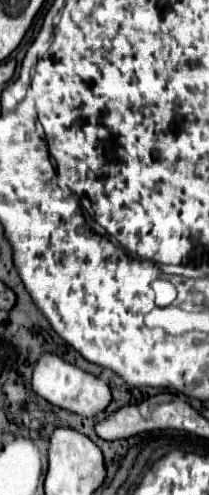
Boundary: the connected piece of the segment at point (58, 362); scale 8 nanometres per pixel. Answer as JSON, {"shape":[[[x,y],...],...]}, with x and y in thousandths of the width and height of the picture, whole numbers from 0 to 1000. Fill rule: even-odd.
{"shape":[[[206,713],[167,741],[158,741],[158,762],[148,762],[148,782],[177,798],[196,798],[206,806],[225,806],[234,814],[301,822],[321,830],[378,834],[397,842],[445,842],[483,830],[502,830],[502,822],[531,814],[531,790],[512,782],[512,774],[493,774],[483,766],[464,766],[455,758],[301,729],[292,721],[254,717],[254,713]]]}

